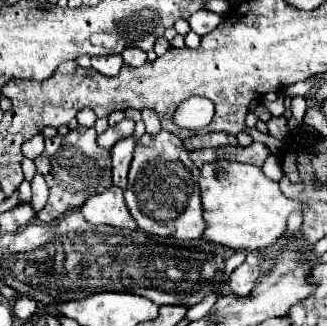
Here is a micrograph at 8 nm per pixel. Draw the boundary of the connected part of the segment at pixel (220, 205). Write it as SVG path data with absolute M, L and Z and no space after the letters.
M227 159L201 167L201 197L203 217L207 221L203 237L243 251L257 251L273 245L287 231L287 217L293 211L305 211L305 203L285 197L279 183L265 177L259 167Z

